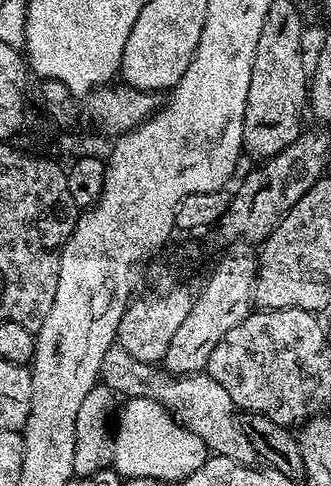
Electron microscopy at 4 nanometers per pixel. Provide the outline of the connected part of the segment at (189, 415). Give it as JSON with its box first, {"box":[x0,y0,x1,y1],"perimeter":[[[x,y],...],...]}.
{"box":[100,349,258,464],"perimeter":[[[120,349],[118,354],[109,354],[102,360],[100,381],[120,397],[145,397],[158,401],[182,427],[198,434],[210,453],[233,458],[239,464],[256,463],[258,456],[239,428],[235,404],[229,394],[205,372],[177,377],[166,370],[153,369],[152,365],[138,362]]]}

